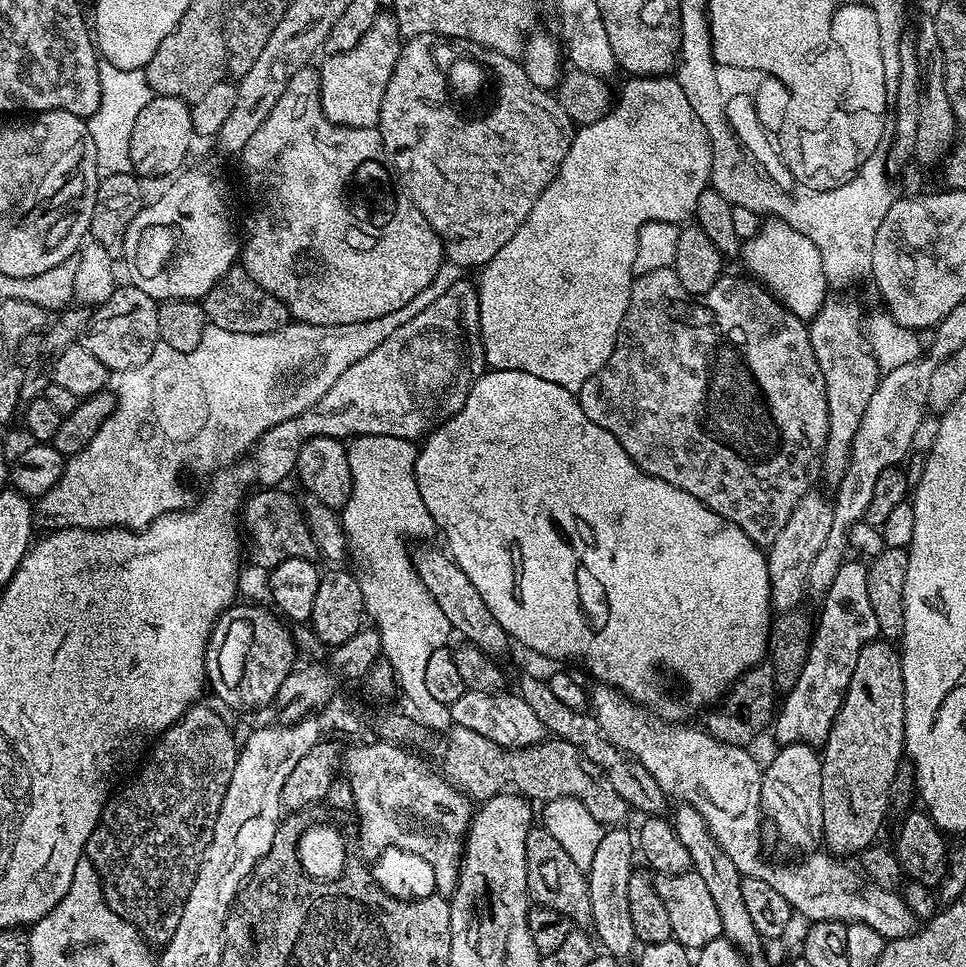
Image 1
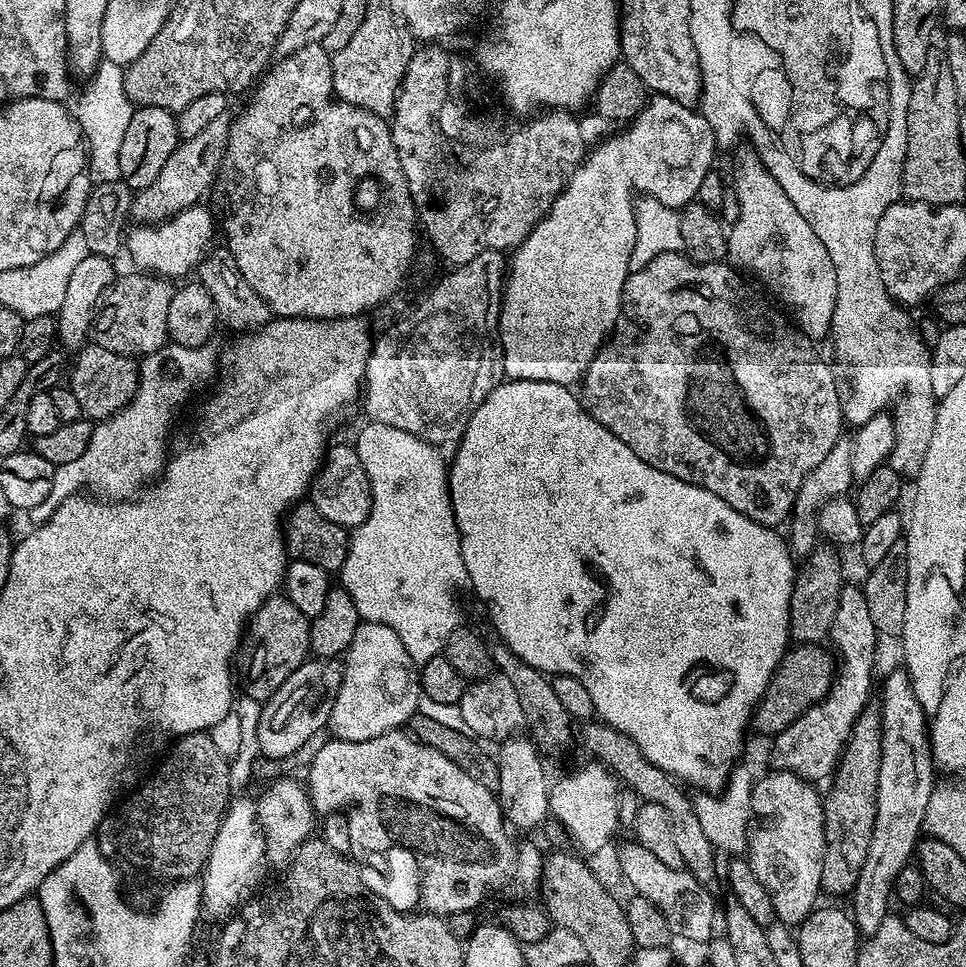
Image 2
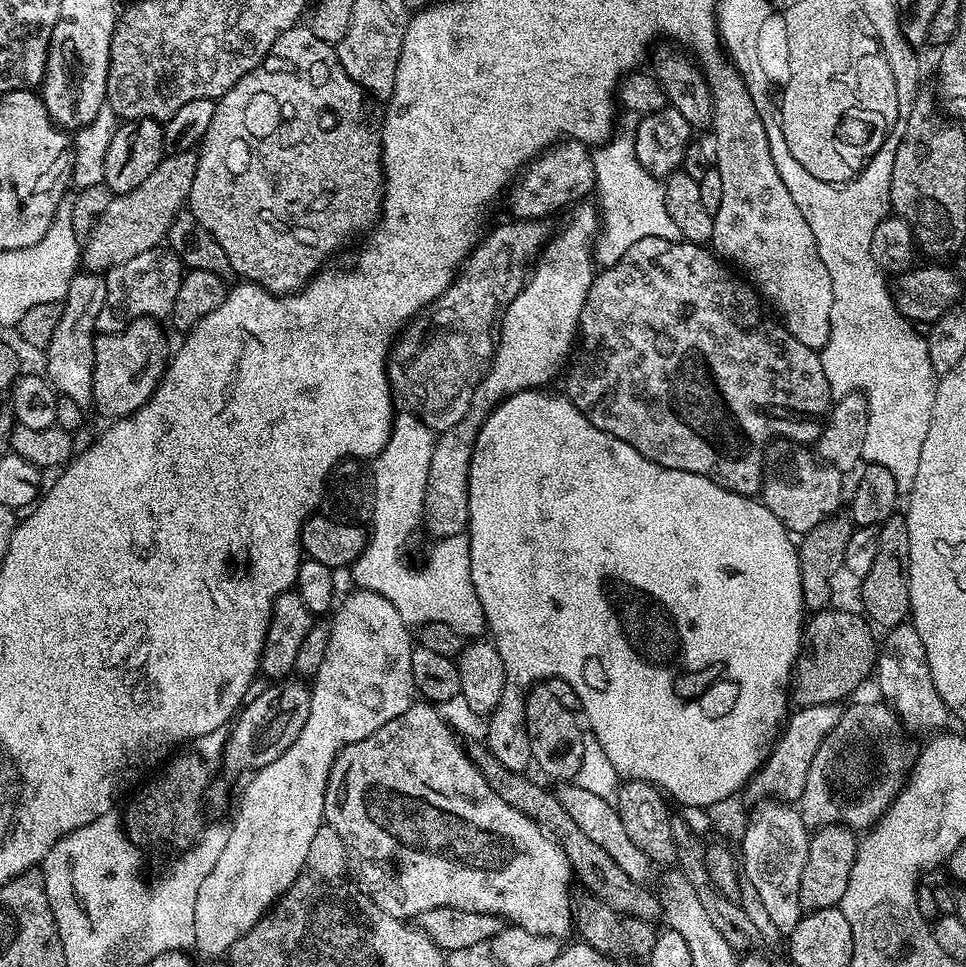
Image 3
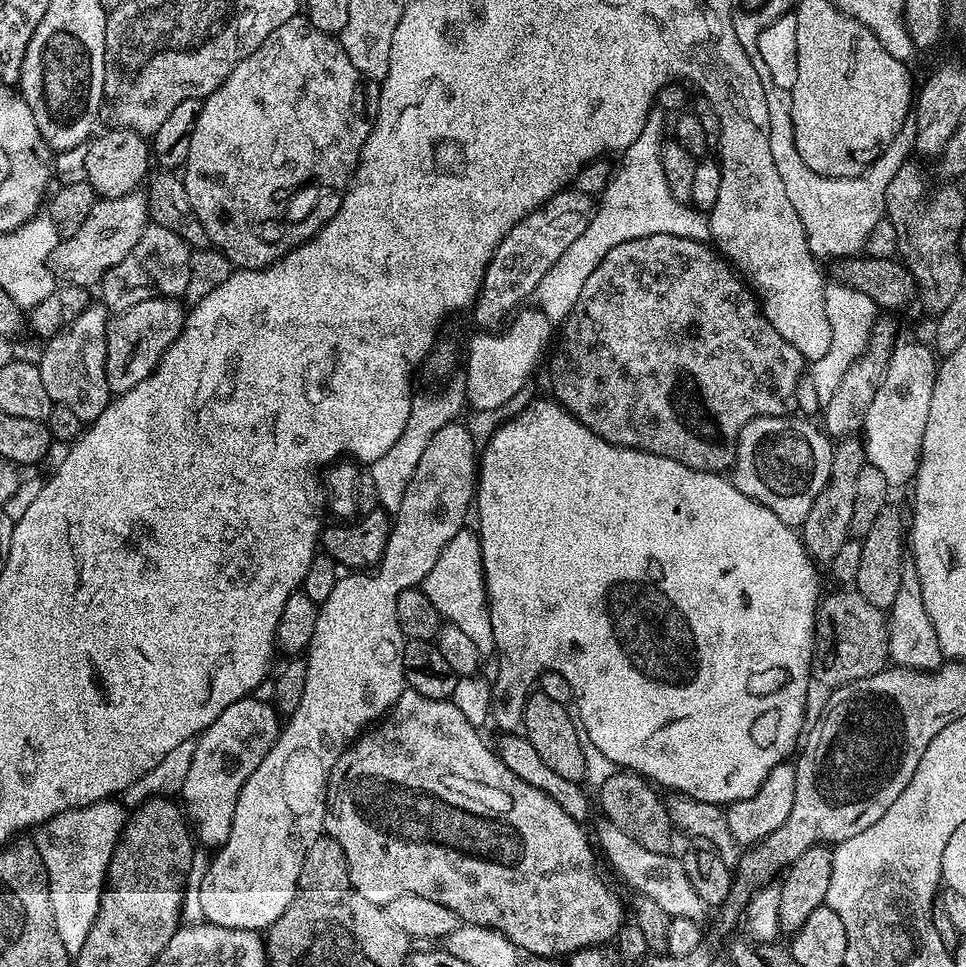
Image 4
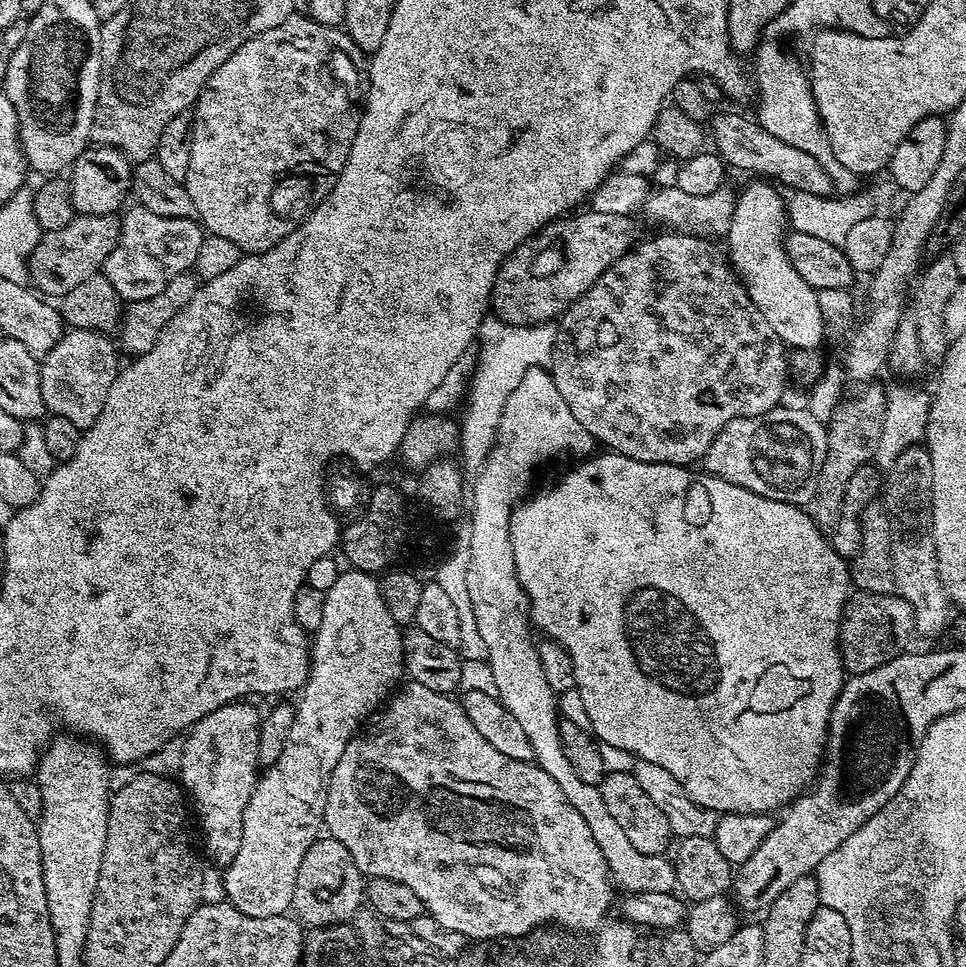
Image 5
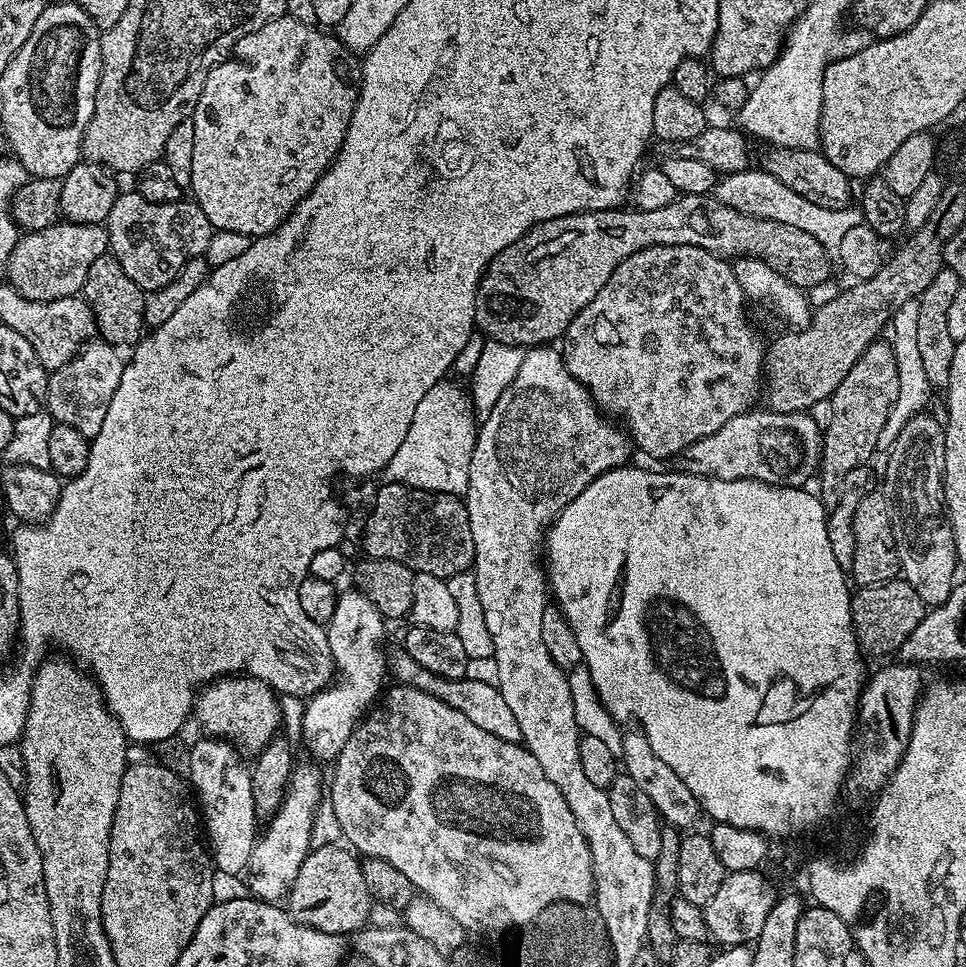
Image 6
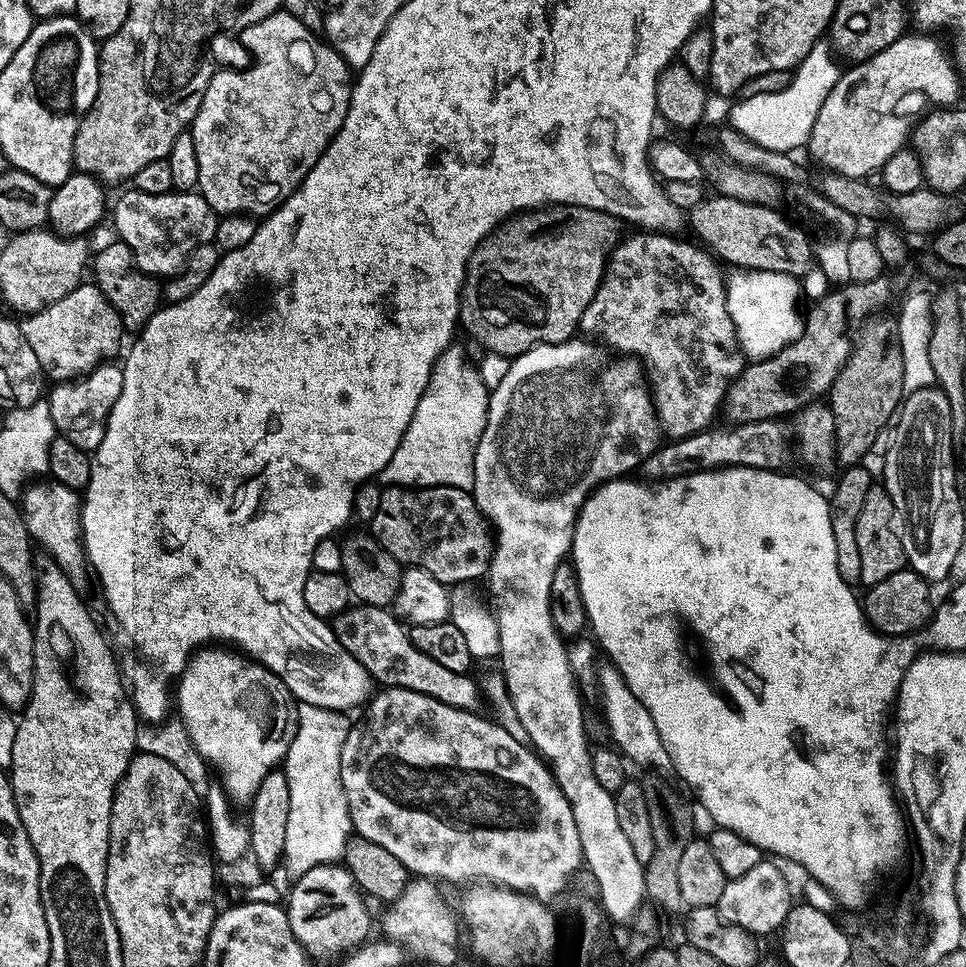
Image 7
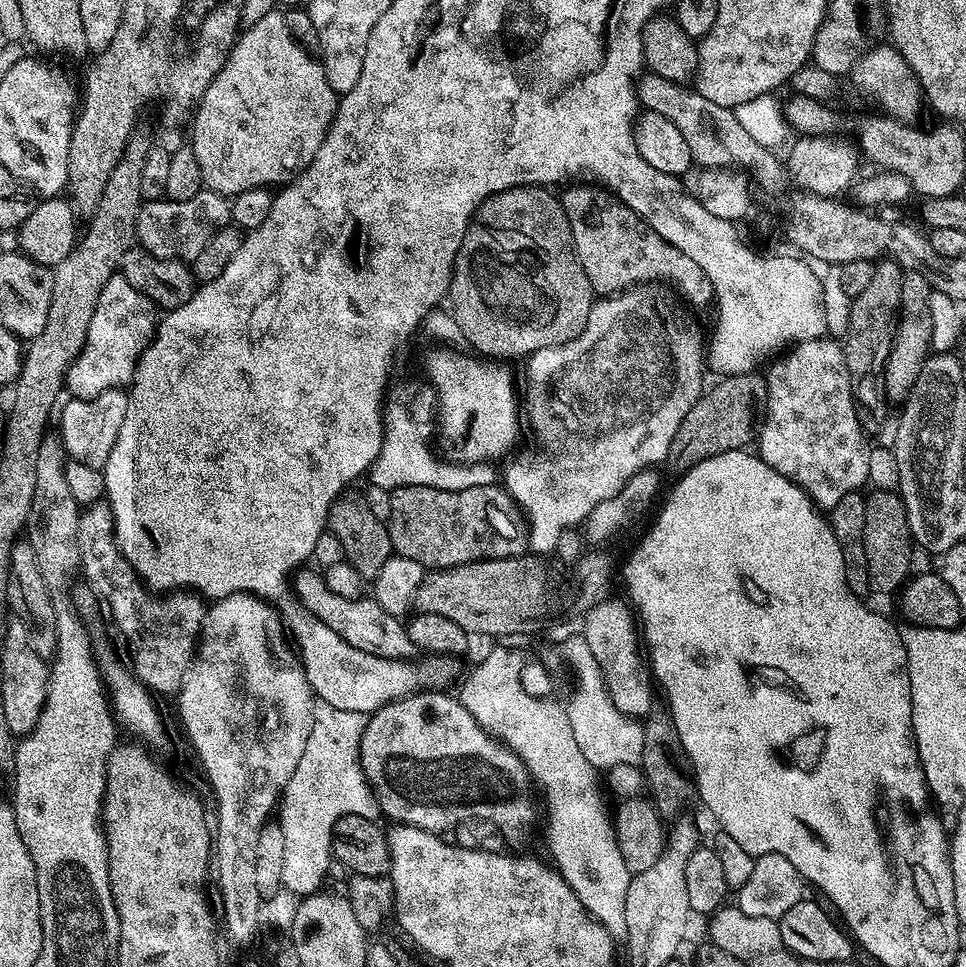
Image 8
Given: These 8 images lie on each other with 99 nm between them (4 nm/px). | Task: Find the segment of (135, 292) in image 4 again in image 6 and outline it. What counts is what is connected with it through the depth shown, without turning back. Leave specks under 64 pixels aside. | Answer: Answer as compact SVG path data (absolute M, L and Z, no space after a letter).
M135 190L121 191L117 195L108 215L106 227L111 255L115 256L116 261L122 266L126 278L133 280L139 288L144 289L145 293L166 286L166 282L170 282L170 278L174 278L174 274L178 274L178 270L182 270L182 266L187 260L195 256L203 256L214 231L206 214L202 214L202 210L191 199L181 198L159 204L147 201Z

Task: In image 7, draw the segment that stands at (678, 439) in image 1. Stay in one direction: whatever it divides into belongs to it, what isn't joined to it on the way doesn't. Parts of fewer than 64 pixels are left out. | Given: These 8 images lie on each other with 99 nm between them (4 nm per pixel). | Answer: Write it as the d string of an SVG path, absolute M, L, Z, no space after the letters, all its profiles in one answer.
M640 230L635 234L637 236L625 235L613 249L612 255L608 258L608 263L604 265L604 276L600 279L598 290L594 294L590 306L586 306L586 310L582 314L580 328L583 329L583 331L597 332L598 335L604 336L605 341L603 340L603 343L605 345L613 344L613 346L620 351L617 353L633 354L643 358L646 361L647 367L650 369L650 382L654 391L656 413L660 417L660 425L663 431L667 433L667 435L669 432L669 437L672 438L693 436L694 433L703 432L711 425L708 423L715 418L716 412L718 416L718 409L723 405L724 396L728 392L728 388L736 381L736 376L739 372L746 367L746 357L744 353L740 351L740 343L736 337L734 322L728 313L726 276L723 271L720 273L719 266L721 267L721 265L717 263L711 255L708 257L707 254L700 249L694 248L690 244L683 244L680 240L676 240L680 238L673 238L668 234L657 234L651 230Z

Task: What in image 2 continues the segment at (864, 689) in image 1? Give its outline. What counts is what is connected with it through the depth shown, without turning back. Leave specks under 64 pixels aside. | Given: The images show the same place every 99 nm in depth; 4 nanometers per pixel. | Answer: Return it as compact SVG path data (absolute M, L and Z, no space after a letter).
M869 706L854 722L852 734L836 766L836 789L823 797L824 861L820 887L827 895L829 892L832 896L847 897L862 874L862 862L866 862L866 850L870 850L870 838L874 830L876 787L883 741L884 727L879 711Z

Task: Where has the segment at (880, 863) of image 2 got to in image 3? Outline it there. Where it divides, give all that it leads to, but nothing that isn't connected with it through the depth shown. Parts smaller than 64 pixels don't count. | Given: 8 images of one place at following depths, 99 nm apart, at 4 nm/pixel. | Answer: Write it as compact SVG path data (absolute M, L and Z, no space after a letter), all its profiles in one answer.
M905 622L887 629L885 636L888 637L879 645L874 665L874 681L885 696L883 699L890 705L901 725L939 729L939 724L944 719L949 719L950 713L934 690L930 666L926 662L926 650L922 646L922 638L918 638L918 630L911 622Z

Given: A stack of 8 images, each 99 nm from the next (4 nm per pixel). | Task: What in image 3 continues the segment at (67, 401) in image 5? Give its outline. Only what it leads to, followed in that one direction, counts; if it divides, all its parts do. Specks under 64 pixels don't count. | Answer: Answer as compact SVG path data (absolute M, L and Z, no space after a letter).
M77 271L70 282L70 290L62 301L60 321L46 349L48 372L46 379L60 396L70 398L82 406L91 405L94 390L94 342L97 338L96 319L104 311L106 282L99 272Z

